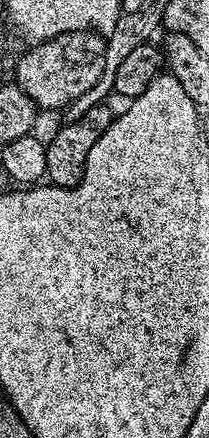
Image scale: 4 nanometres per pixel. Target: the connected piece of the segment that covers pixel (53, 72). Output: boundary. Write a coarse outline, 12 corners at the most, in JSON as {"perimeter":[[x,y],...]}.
{"perimeter":[[70,33],[36,44],[16,86],[38,108],[68,108],[104,71],[106,40]]}

